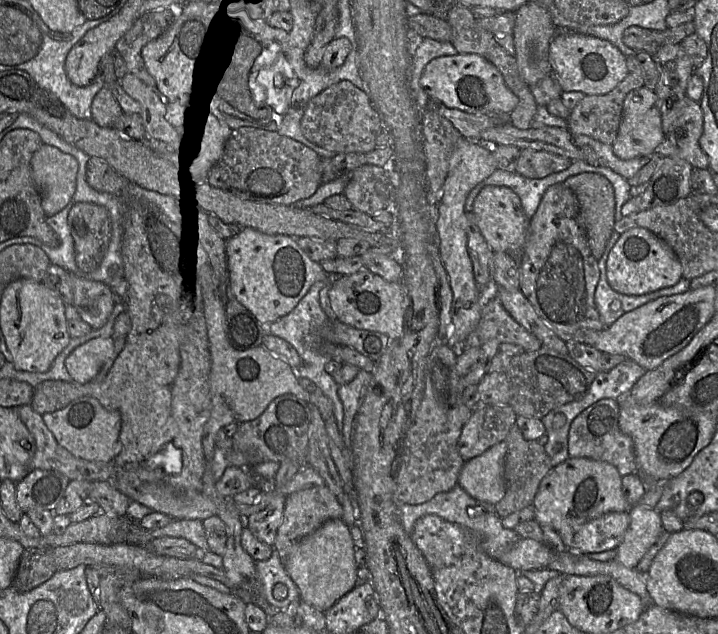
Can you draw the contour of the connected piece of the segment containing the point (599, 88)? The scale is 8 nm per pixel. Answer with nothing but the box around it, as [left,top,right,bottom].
[549,31,627,96]

